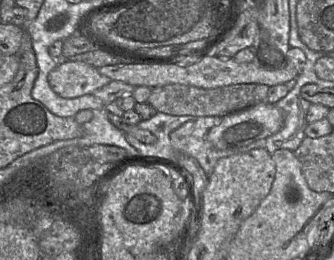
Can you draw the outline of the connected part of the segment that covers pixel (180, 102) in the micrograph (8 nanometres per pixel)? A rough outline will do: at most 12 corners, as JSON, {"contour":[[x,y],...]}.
{"contour":[[167,84],[147,103],[174,116],[224,117],[267,102],[269,86]]}

